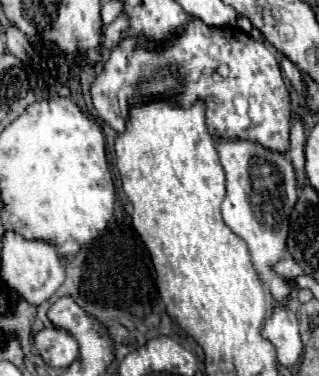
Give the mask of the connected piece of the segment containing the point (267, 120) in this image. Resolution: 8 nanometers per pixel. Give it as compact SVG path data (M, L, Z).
M194 18L180 36L172 38L172 42L162 48L140 38L126 38L112 50L102 72L94 78L90 94L98 116L116 132L124 130L128 108L134 102L144 102L152 96L164 96L176 98L182 106L190 106L196 100L204 100L206 124L212 136L254 140L282 154L290 150L290 92L282 80L280 66L262 42L250 38L238 28L208 28L204 22Z

